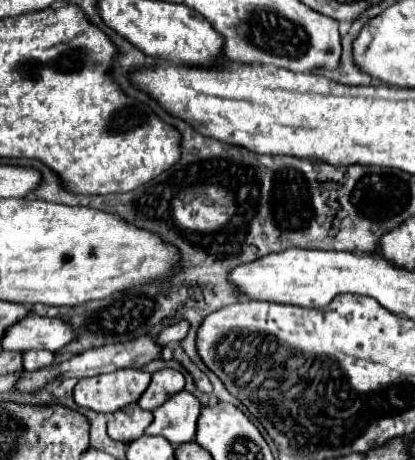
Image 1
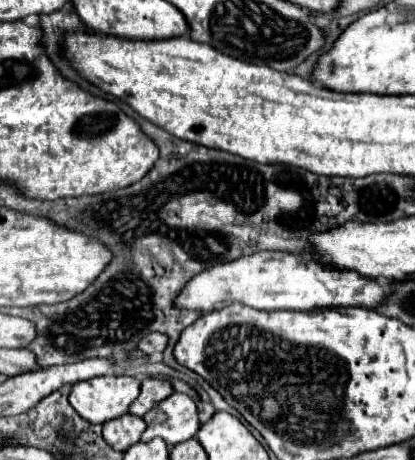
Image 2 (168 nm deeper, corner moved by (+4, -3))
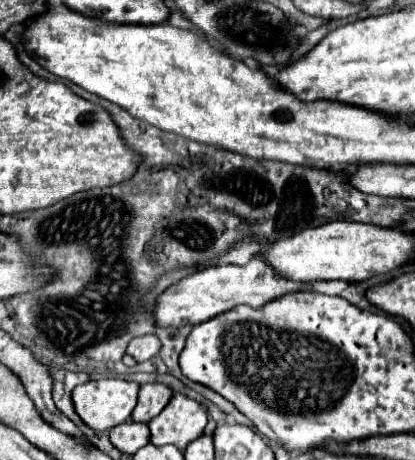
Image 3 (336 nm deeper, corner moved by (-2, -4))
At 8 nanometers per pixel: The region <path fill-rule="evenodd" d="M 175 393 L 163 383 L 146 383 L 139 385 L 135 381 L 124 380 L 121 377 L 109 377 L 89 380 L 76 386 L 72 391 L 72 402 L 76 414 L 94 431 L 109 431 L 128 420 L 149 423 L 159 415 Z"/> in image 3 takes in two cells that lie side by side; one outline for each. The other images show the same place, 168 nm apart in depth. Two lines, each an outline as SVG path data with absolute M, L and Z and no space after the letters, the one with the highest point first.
M109 377L89 380L76 386L72 391L72 402L76 414L94 431L109 431L125 421L131 420L132 411L137 406L140 386L135 381L124 380L121 377Z
M146 383L140 386L137 406L132 411L131 420L149 423L159 415L175 393L163 383Z

